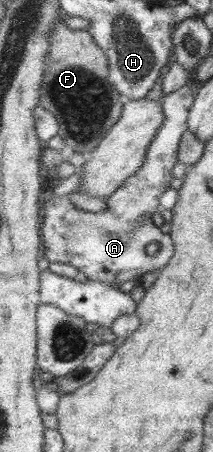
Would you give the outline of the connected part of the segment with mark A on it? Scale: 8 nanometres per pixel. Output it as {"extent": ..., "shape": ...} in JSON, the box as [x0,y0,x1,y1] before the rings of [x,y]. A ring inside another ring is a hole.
{"extent":[43,84,194,283],"shape":[[[189,84],[176,89],[173,93],[164,95],[160,105],[165,114],[165,119],[161,127],[157,130],[153,141],[149,144],[145,161],[142,168],[131,177],[128,177],[123,185],[120,185],[107,198],[107,208],[99,213],[85,212],[75,206],[66,196],[55,196],[43,200],[43,249],[45,257],[53,263],[66,263],[76,267],[90,280],[102,281],[103,283],[123,283],[138,279],[144,273],[153,273],[160,270],[173,257],[174,245],[172,237],[163,233],[161,228],[153,224],[153,214],[161,210],[159,197],[170,188],[173,167],[178,163],[177,152],[180,141],[185,130],[188,129],[188,113],[191,105],[194,103],[193,89]],[[150,244],[157,245],[158,252],[155,255],[149,255],[146,252]]]}

